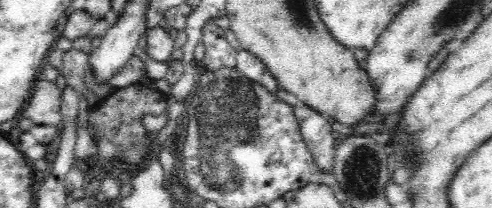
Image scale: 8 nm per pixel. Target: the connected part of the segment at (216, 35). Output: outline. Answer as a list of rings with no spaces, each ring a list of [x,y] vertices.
[[[214,19],[208,20],[202,29],[201,42],[205,45],[203,58],[198,62],[203,70],[214,72],[221,68],[235,68],[238,51],[231,48],[227,41],[226,31],[214,23]]]

